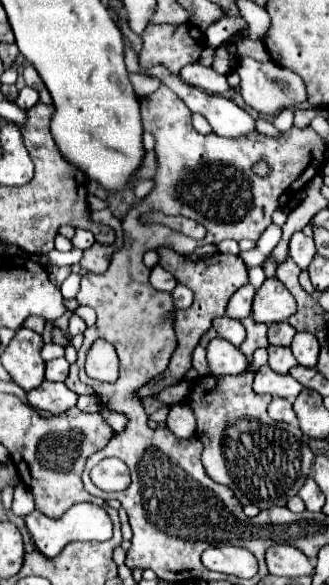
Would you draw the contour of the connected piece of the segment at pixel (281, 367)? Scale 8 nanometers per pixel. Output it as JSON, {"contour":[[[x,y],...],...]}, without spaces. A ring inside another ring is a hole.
{"contour":[[[268,347],[268,365],[276,371],[276,373],[288,373],[294,365],[298,365],[294,361],[294,355],[290,351],[290,347]]]}

